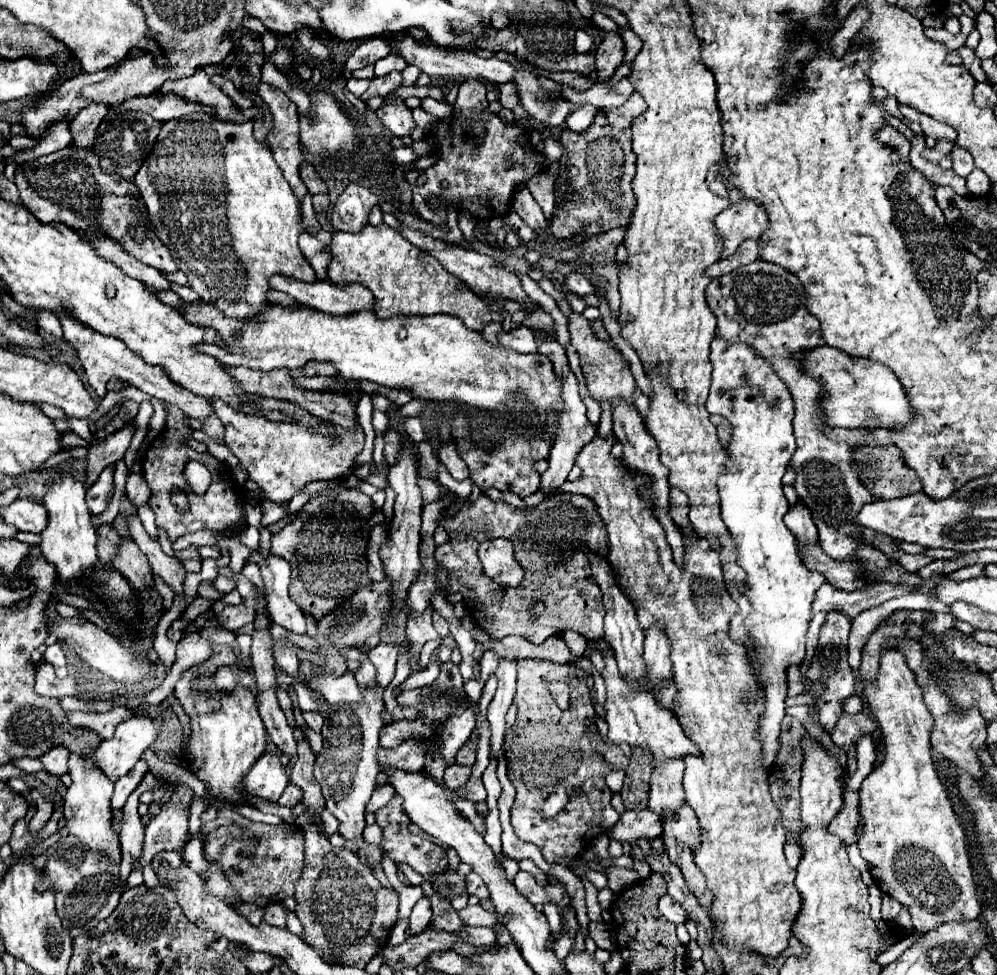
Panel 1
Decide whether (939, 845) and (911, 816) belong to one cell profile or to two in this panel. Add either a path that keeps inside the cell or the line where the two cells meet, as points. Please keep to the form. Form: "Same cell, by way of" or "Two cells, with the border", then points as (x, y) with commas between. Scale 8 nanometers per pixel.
Same cell, by way of (921, 839)

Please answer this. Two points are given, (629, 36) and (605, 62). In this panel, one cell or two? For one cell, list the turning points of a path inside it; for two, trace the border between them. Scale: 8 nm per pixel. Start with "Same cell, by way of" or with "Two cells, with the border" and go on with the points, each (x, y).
Two cells, with the border (620, 34), (625, 44), (625, 62)

